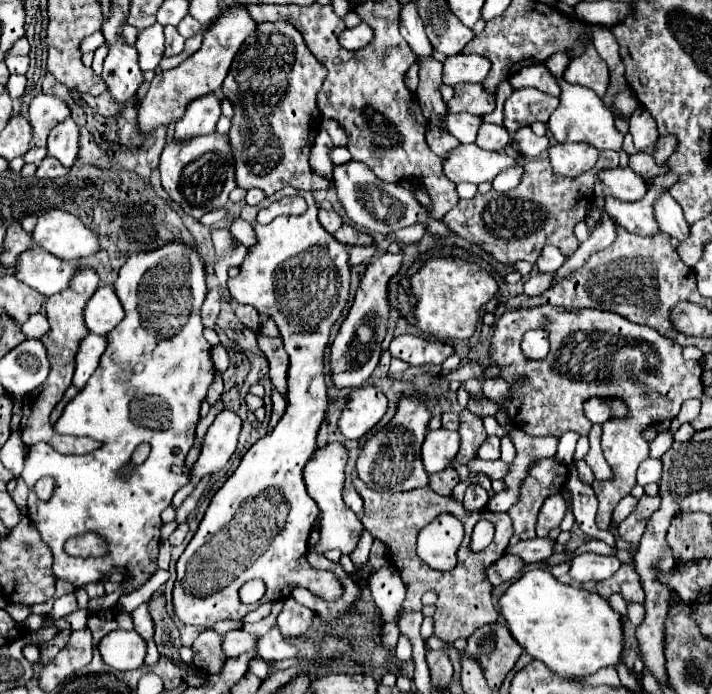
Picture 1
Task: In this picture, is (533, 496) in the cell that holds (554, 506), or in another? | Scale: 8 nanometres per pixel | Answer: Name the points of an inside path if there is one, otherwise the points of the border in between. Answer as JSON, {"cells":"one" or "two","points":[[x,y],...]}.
{"cells":"two","points":[[537,537],[535,527],[538,513],[543,503],[546,501],[546,498],[562,493]]}

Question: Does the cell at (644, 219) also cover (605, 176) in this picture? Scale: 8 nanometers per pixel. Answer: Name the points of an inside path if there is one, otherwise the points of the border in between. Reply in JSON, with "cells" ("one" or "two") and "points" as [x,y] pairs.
{"cells":"two","points":[[606,198],[614,197],[623,200],[624,202],[639,202],[648,193],[650,182]]}

